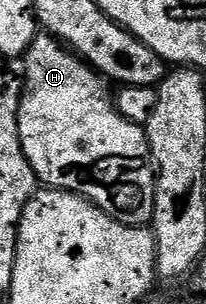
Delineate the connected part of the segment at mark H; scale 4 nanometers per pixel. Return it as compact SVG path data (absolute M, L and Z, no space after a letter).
M45 32L39 33L38 37L35 38L28 52L24 55L25 62L24 93L21 107L18 109L18 135L22 140L22 147L24 148L26 159L32 164L39 183L46 188L68 190L72 194L80 194L83 198L94 203L94 205L99 206L108 216L112 216L129 226L149 227L154 221L156 192L158 191L158 172L154 155L150 152L150 141L148 140L145 129L135 124L131 118L127 118L116 105L115 95L114 98L110 95L110 89L112 89L111 83L103 78L97 70L93 70L86 62L86 59L78 57L73 50L63 46L57 38Z

